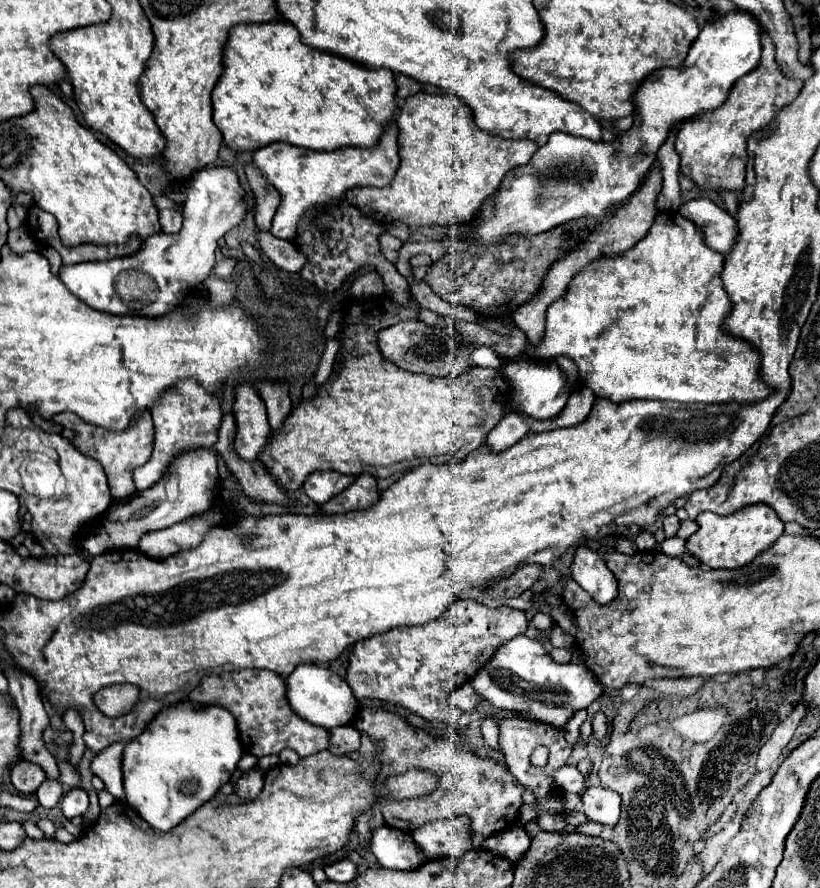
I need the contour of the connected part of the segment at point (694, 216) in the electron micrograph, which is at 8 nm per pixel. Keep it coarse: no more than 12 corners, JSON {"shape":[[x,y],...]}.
{"shape":[[709,198],[681,204],[679,214],[705,232],[705,242],[729,254],[737,220]]}

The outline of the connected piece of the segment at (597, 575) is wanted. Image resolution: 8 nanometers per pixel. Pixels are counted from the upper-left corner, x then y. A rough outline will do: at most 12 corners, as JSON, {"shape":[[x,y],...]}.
{"shape":[[581,546],[571,578],[599,604],[617,596],[603,558]]}

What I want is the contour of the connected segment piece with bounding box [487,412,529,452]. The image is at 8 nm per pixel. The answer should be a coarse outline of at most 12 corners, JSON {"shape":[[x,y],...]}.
{"shape":[[511,412],[489,432],[487,444],[501,452],[519,442],[529,426]]}

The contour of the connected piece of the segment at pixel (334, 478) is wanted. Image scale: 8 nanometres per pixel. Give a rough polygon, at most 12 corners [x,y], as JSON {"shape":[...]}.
{"shape":[[335,470],[313,472],[305,494],[325,504],[355,478]]}

